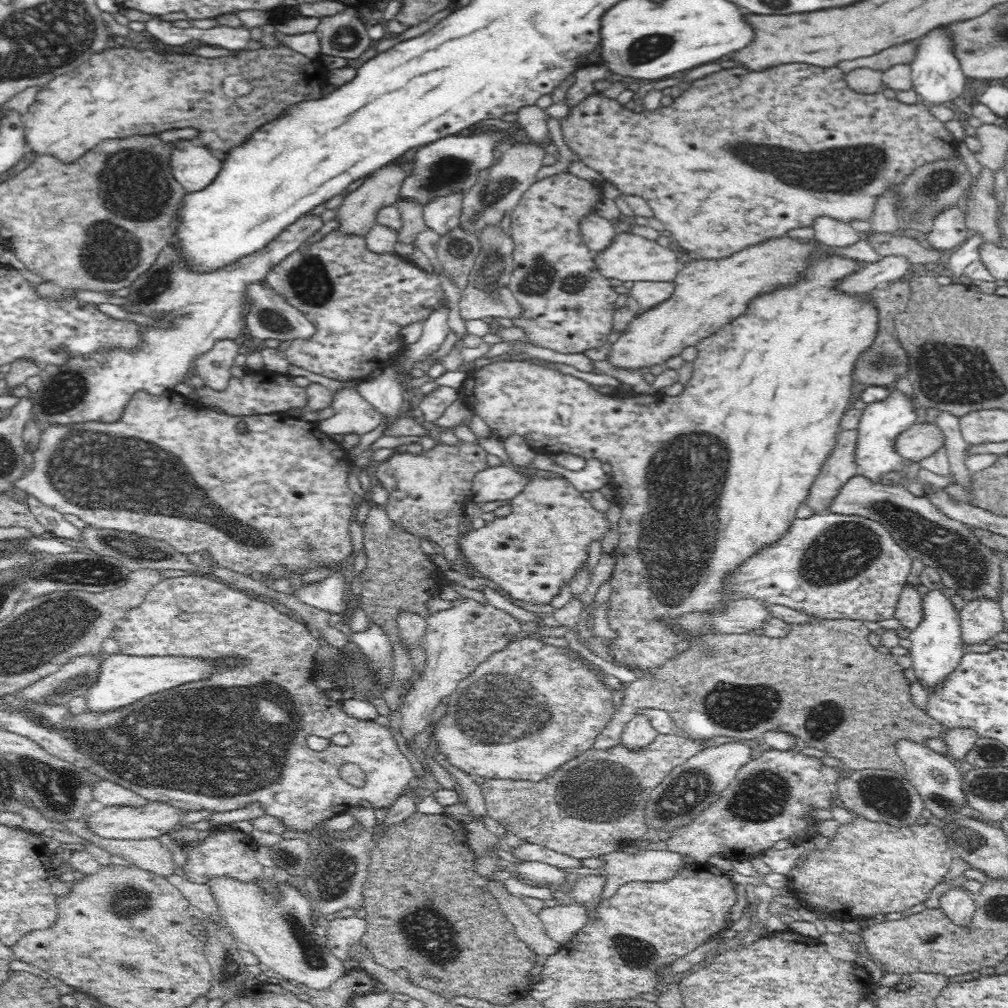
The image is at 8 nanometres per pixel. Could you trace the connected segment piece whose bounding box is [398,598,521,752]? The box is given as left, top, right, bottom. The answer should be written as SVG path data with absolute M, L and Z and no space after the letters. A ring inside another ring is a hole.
M471 598L454 601L448 610L429 615L424 621L425 666L420 678L411 683L403 693L399 707L402 720L398 730L404 744L413 752L417 751L414 738L420 733L429 732L428 720L433 708L444 701L444 696L448 698L456 691L457 684L486 662L491 654L506 648L521 630L521 623L509 614Z

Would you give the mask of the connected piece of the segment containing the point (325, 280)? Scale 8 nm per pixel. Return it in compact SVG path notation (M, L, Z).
M332 231L319 241L313 242L312 244L304 244L297 252L294 252L291 256L288 256L288 258L282 260L282 262L274 266L274 268L271 268L267 276L267 285L269 288L274 290L274 292L278 296L281 296L288 304L291 304L294 308L304 313L304 316L310 320L310 322L314 323L316 327L316 334L314 334L312 338L308 338L308 340L302 340L301 338L292 340L290 346L285 350L285 355L289 364L292 367L298 367L311 372L312 377L322 375L326 378L333 378L340 381L354 380L363 377L373 370L380 370L381 368L389 366L392 359L398 354L398 351L402 351L404 346L401 341L400 329L405 324L414 321L422 322L440 300L442 300L442 303L446 303L446 296L441 287L441 281L434 272L426 273L396 253L372 254L366 249L366 242L364 242L363 238L364 236L351 236L350 234L339 234L337 231Z

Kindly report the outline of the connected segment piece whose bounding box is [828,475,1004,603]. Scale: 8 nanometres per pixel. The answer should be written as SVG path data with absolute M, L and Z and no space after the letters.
M859 475L854 476L842 486L828 512L862 516L878 522L912 558L936 568L936 575L940 575L944 589L963 593L967 602L984 598L998 603L1003 588L1001 564L1004 557L989 549L979 539L976 529L944 515L926 495L914 496L906 486L891 485L891 479L874 484Z

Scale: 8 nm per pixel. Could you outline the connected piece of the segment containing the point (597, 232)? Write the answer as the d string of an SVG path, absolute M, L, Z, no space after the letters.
M595 213L581 225L581 235L594 255L605 252L617 236L613 222Z

